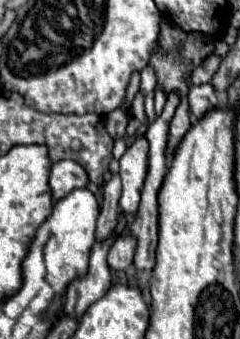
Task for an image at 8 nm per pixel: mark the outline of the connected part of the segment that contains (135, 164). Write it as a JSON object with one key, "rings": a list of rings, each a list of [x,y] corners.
{"rings":[[[140,135],[120,159],[120,179],[122,179],[120,207],[124,213],[134,215],[138,211],[146,169],[148,169],[148,141],[144,135]]]}

